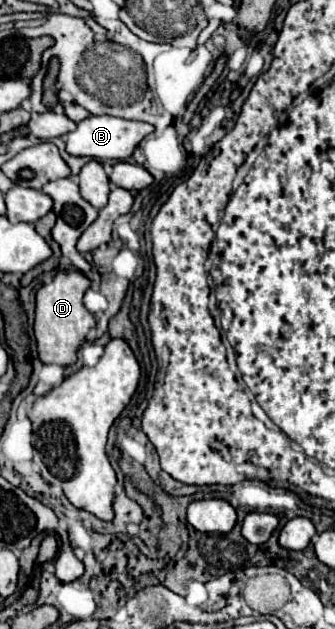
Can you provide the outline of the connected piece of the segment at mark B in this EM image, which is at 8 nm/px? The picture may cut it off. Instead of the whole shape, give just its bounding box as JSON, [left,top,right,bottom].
[65,116,155,160]

